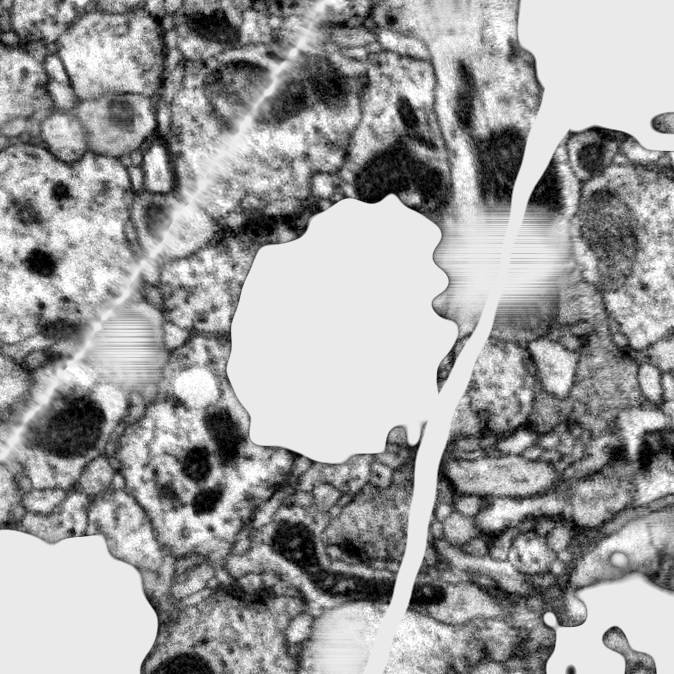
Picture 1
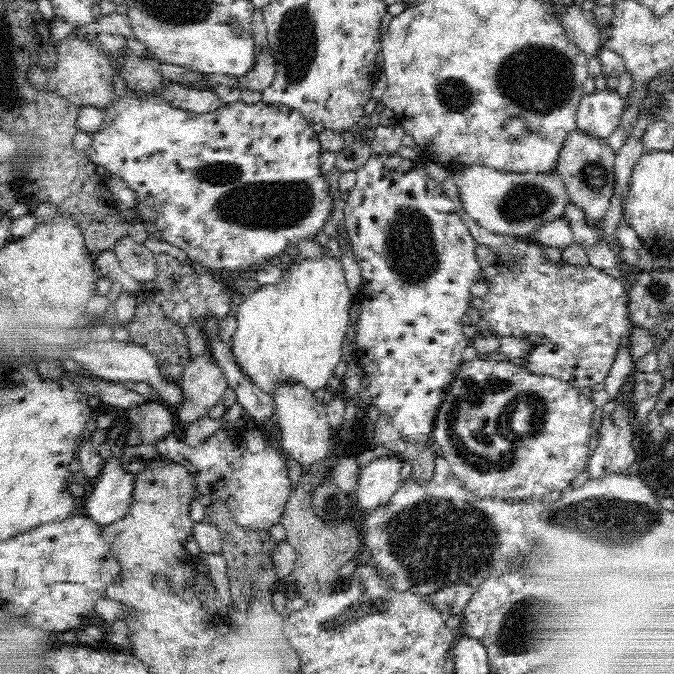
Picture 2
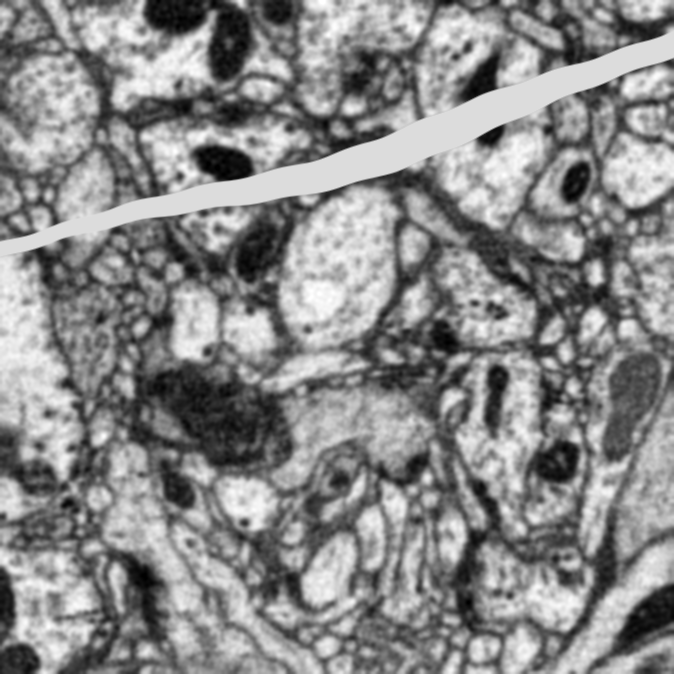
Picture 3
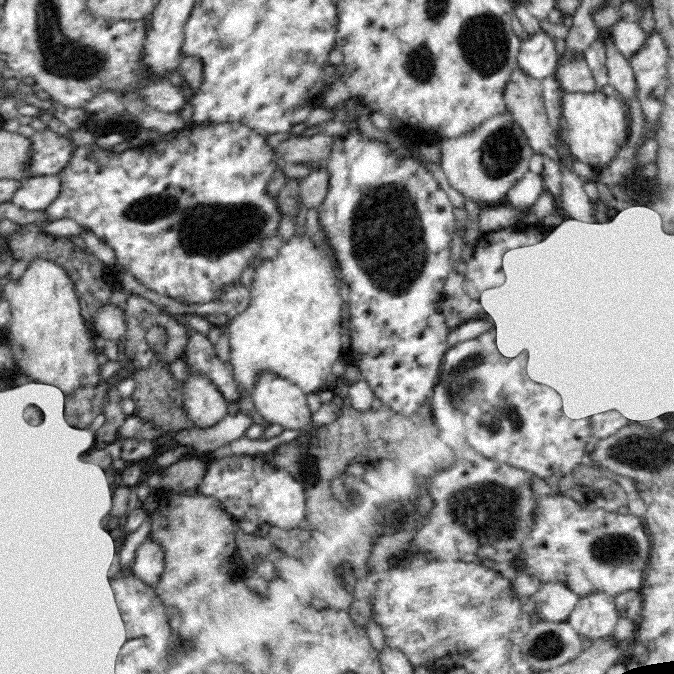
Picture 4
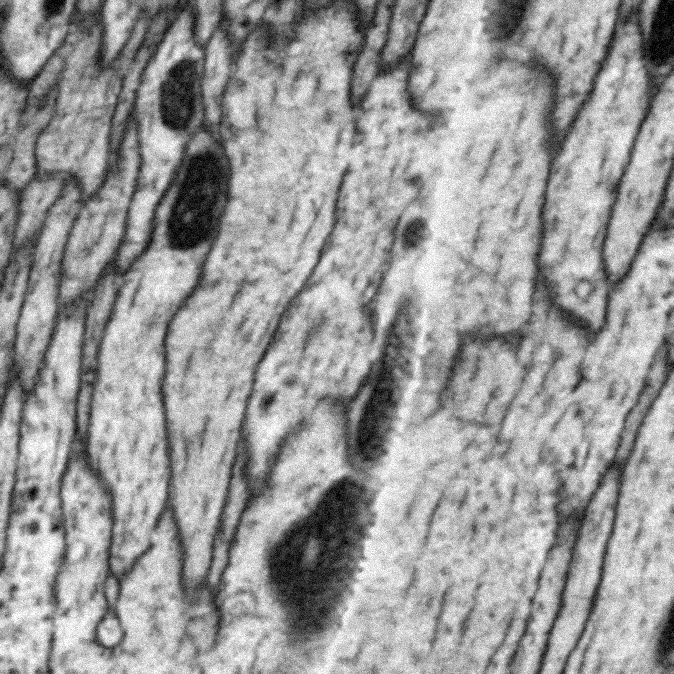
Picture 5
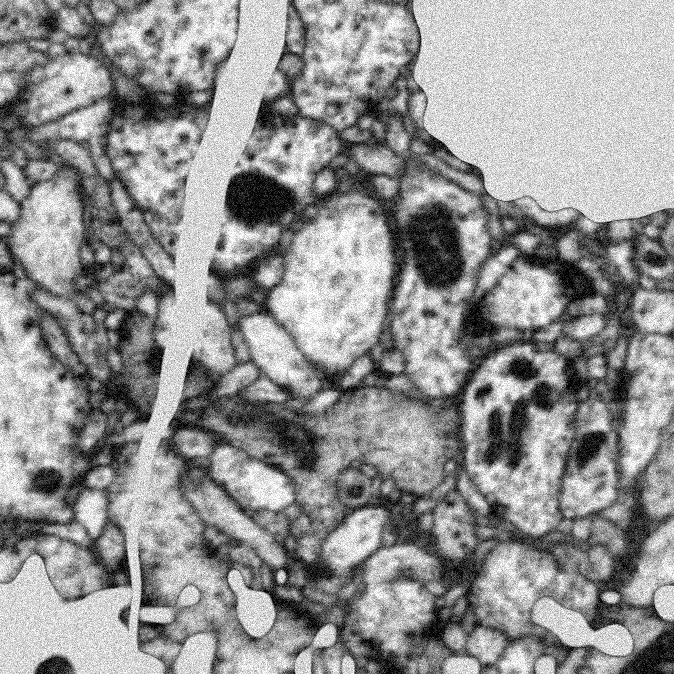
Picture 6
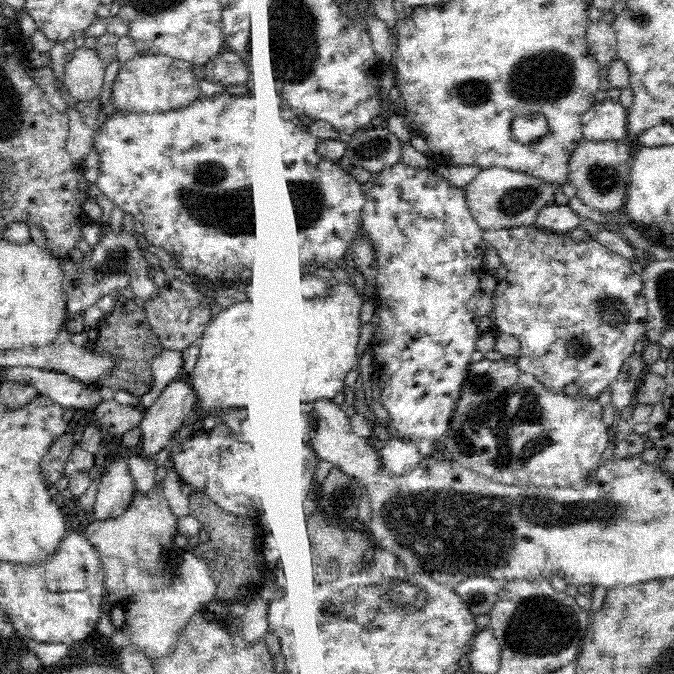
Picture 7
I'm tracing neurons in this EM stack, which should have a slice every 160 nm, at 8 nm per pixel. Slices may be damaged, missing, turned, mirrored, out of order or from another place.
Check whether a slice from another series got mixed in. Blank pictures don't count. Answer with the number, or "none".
5

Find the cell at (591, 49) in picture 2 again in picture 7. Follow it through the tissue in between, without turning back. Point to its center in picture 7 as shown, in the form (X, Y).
(602, 40)

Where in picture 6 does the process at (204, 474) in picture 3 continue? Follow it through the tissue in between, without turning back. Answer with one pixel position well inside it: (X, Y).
(190, 442)

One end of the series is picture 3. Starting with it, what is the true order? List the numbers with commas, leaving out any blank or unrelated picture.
3, 6, 4, 2, 7, 1

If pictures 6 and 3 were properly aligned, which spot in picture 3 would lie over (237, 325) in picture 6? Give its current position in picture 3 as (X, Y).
(229, 327)

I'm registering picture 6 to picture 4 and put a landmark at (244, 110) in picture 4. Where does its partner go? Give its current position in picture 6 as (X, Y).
(320, 99)

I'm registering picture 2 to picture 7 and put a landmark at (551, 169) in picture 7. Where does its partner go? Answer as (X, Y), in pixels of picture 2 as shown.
(539, 174)

